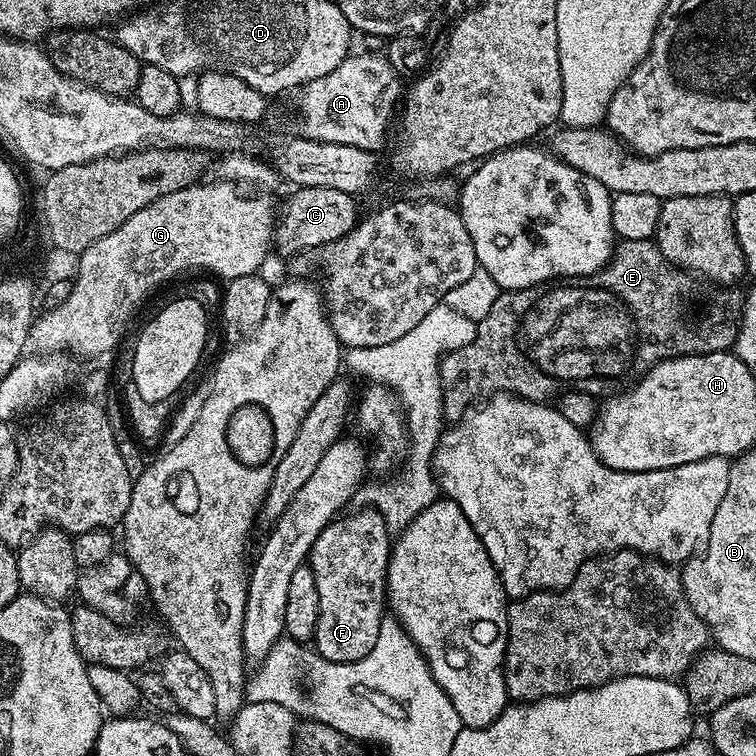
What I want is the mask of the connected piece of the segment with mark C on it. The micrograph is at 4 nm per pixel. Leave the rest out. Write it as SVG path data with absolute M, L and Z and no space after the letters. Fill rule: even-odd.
M310 186L309 188L296 188L293 191L293 196L285 202L284 205L279 205L278 215L274 220L274 248L281 252L284 256L292 256L295 252L300 252L303 248L308 248L311 244L317 244L317 246L323 246L332 243L332 241L337 240L339 236L345 236L348 231L350 231L358 223L358 215L356 216L356 200L357 197L351 192L343 192L342 190L332 190L330 186Z

